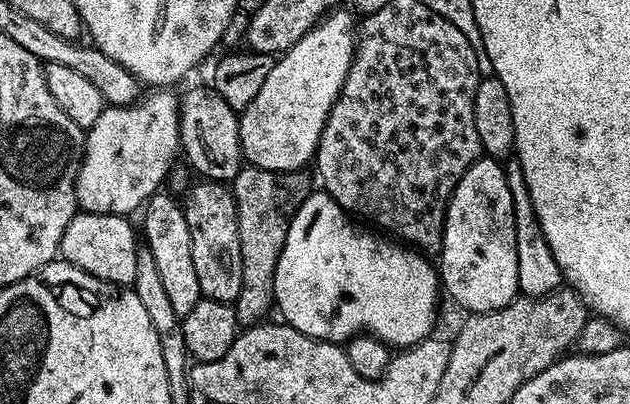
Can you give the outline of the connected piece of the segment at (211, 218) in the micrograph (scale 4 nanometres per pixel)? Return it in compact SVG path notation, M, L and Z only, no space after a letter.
M204 180L192 190L188 198L186 217L192 233L194 272L198 272L200 293L214 303L235 303L240 291L239 243L234 229L234 198L220 186L211 186Z

